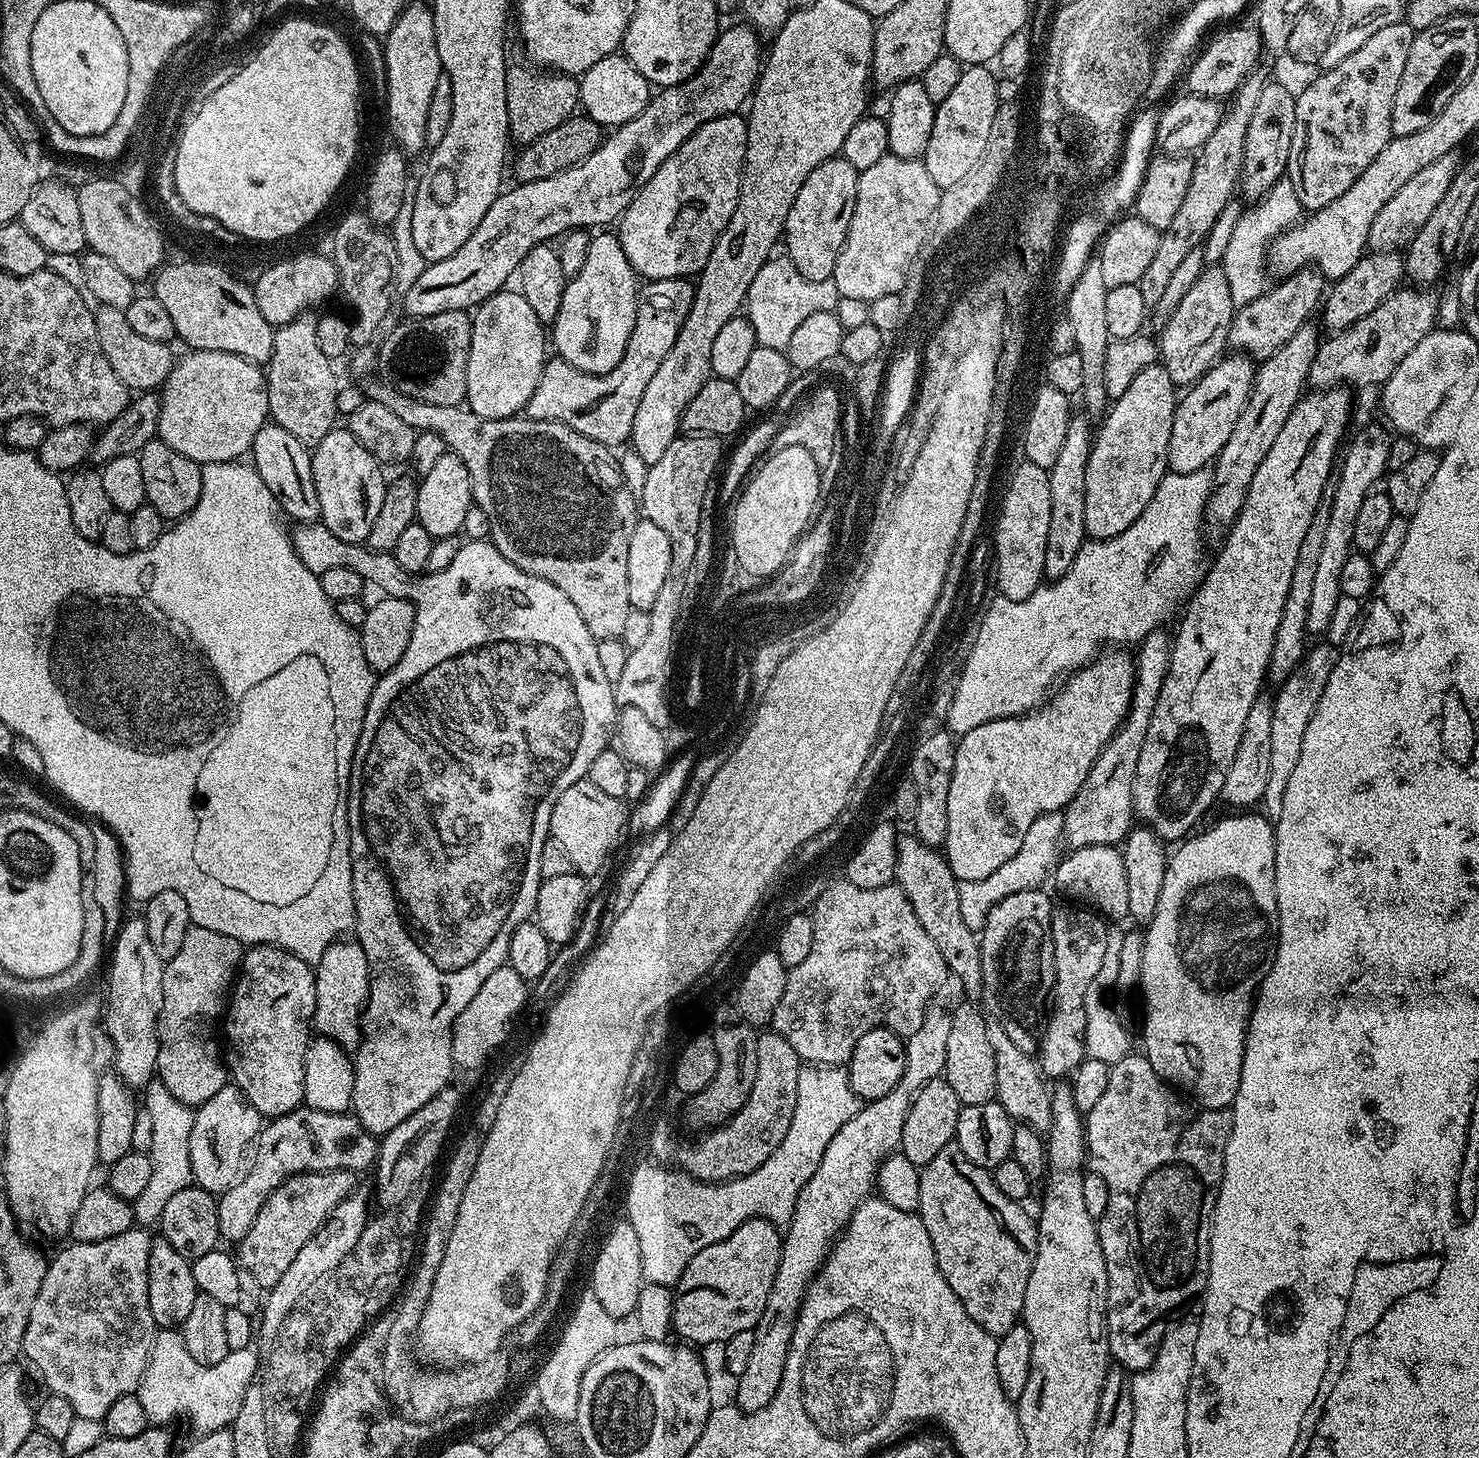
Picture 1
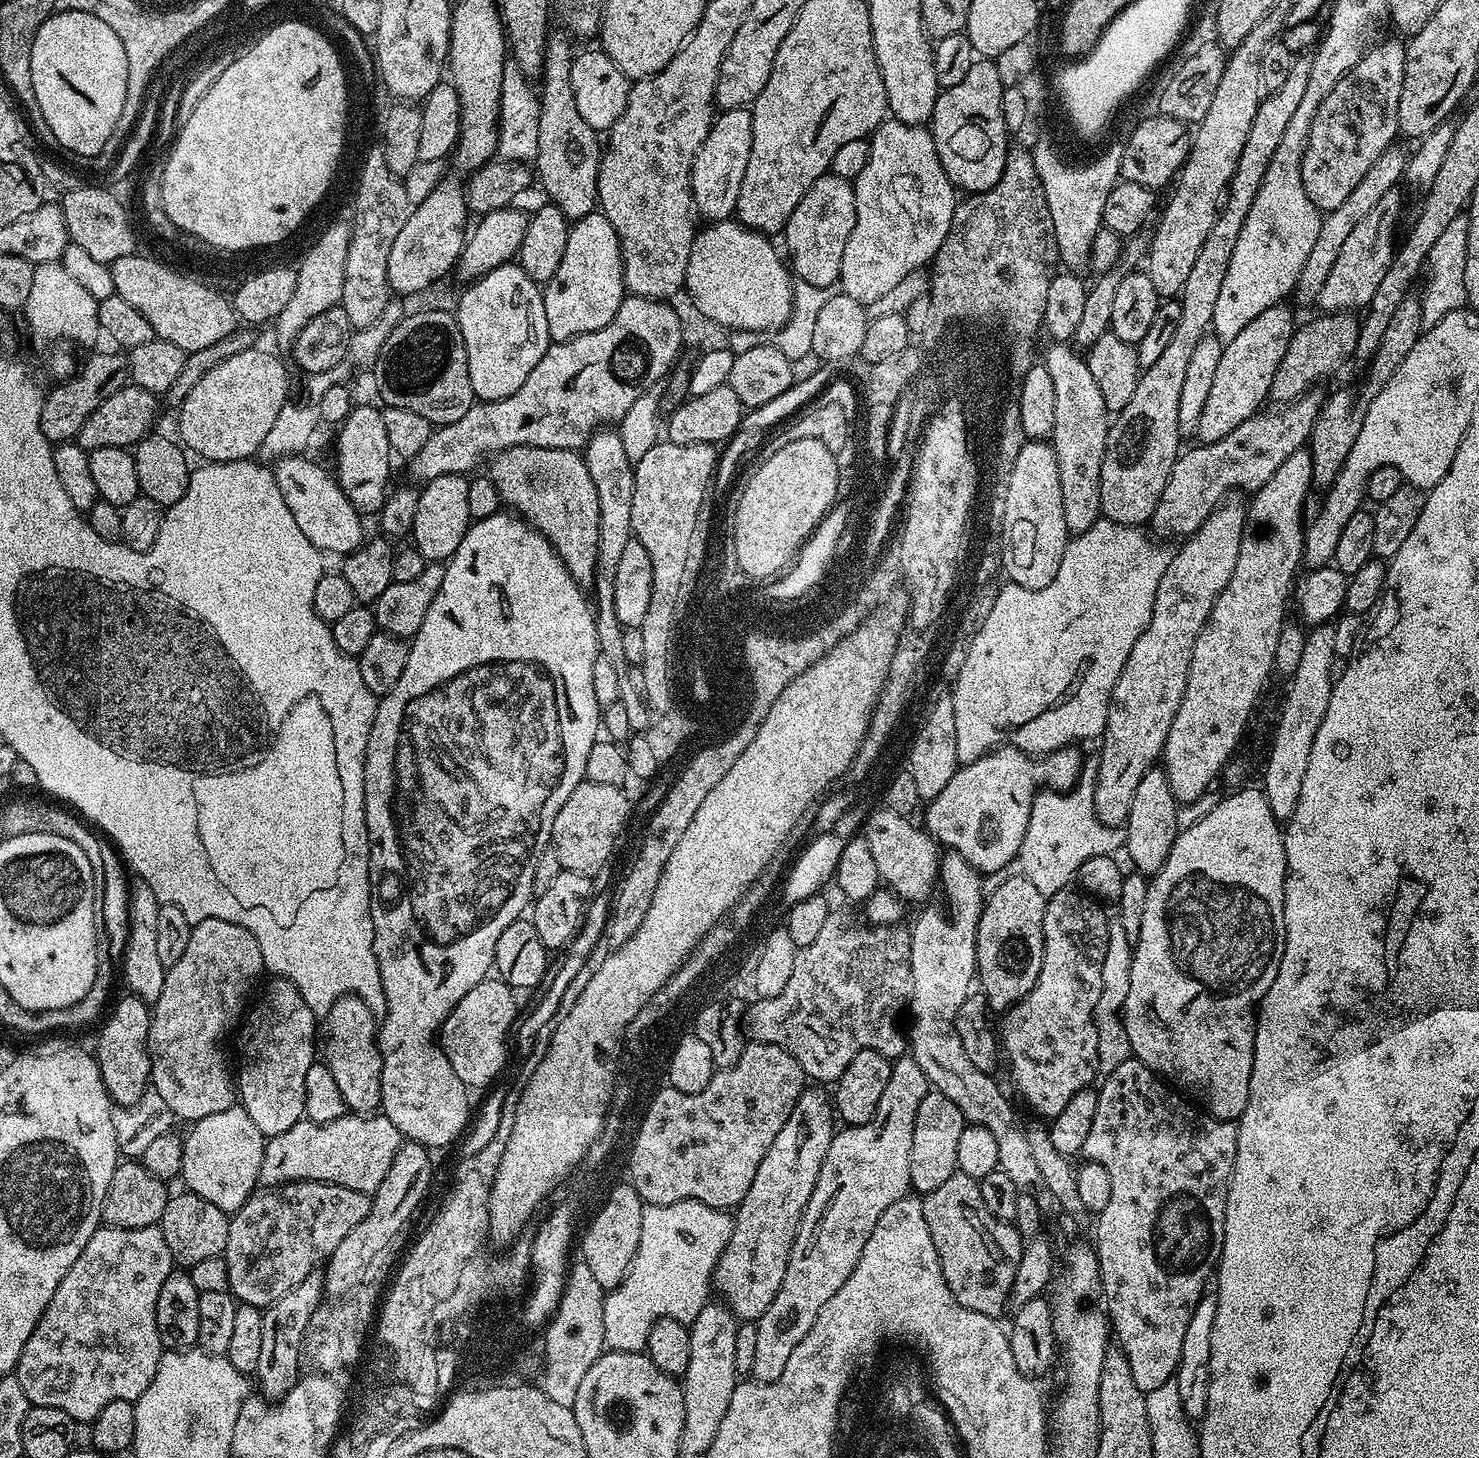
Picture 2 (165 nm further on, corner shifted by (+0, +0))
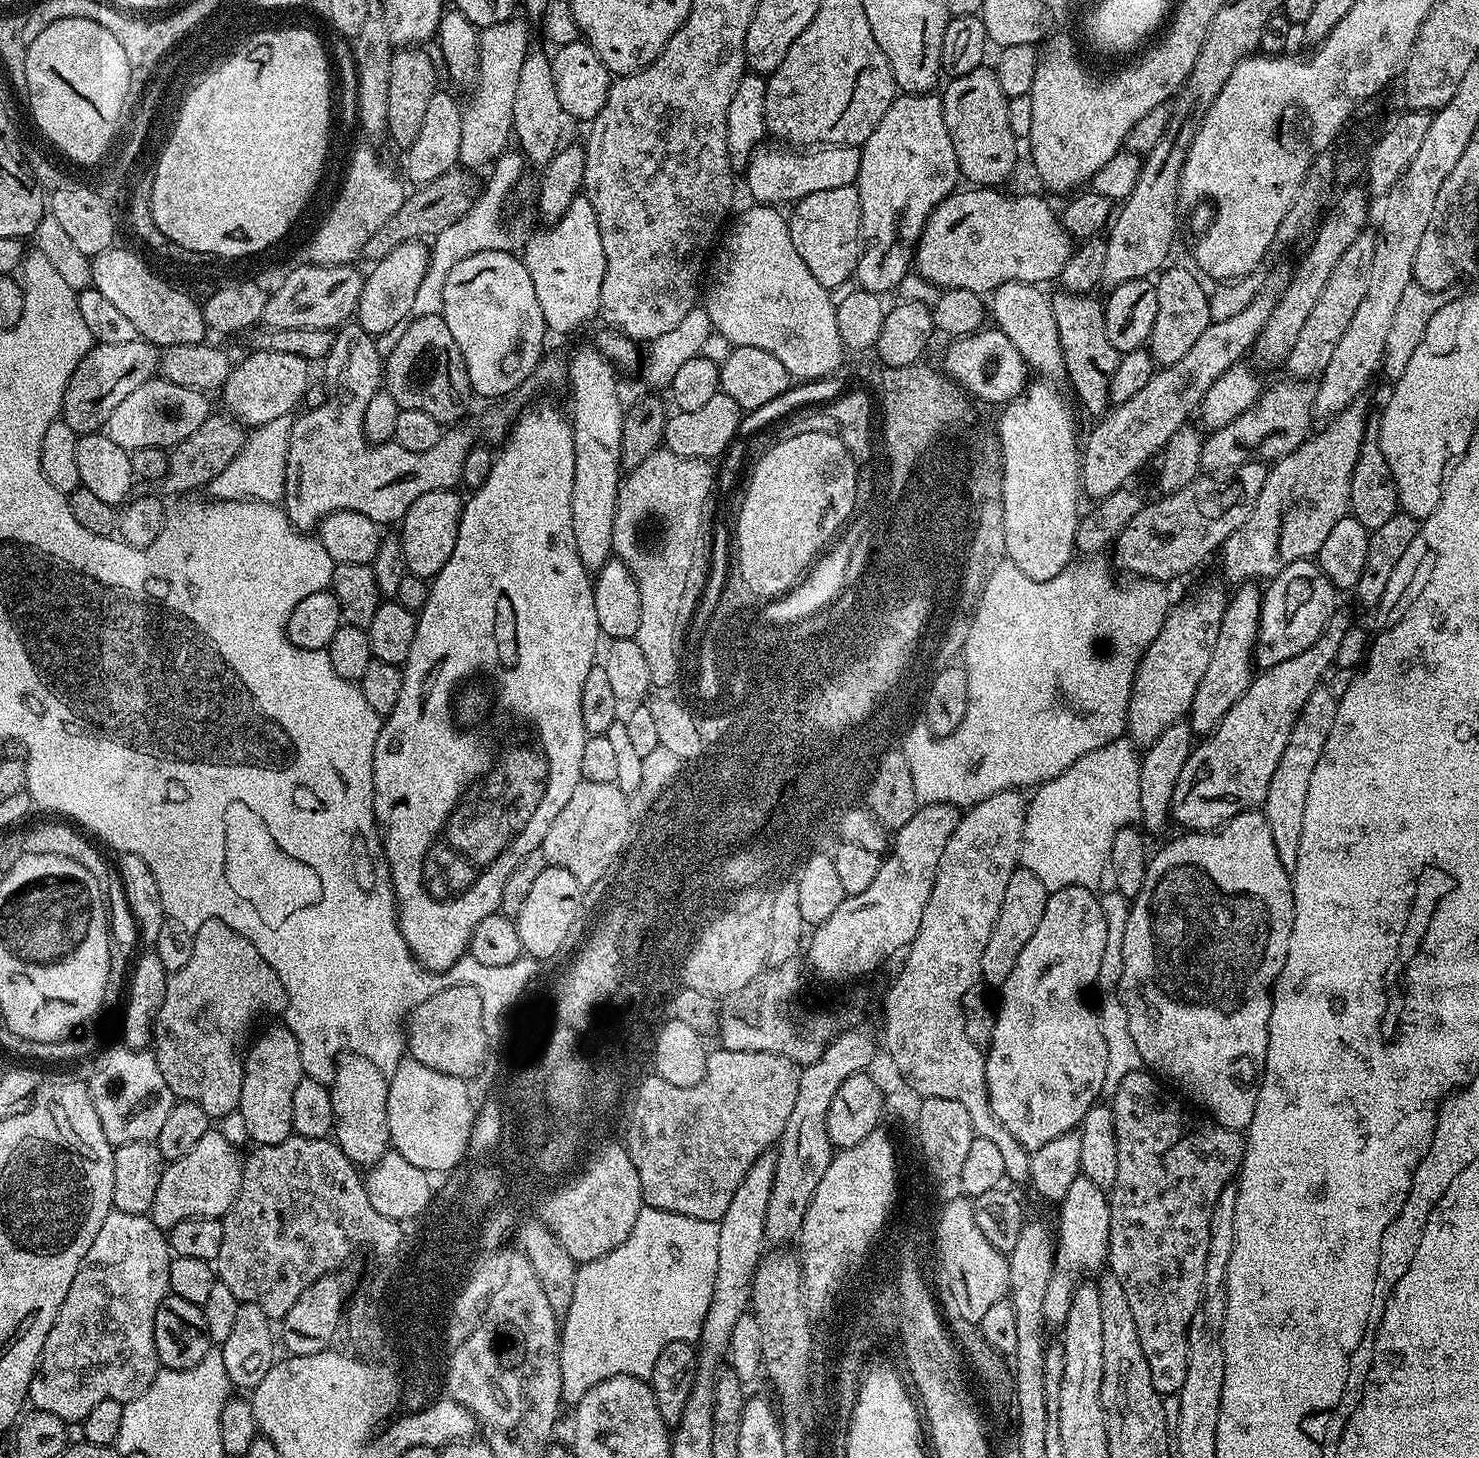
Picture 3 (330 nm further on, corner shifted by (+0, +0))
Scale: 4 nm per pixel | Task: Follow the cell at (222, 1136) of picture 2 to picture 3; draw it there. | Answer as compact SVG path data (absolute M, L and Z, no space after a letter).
M216 1130L202 1134L198 1146L186 1154L186 1158L171 1161L158 1182L158 1194L154 1194L152 1221L160 1228L170 1230L178 1222L195 1216L223 1218L230 1210L238 1190L242 1186L242 1170L245 1157L236 1153L236 1148Z

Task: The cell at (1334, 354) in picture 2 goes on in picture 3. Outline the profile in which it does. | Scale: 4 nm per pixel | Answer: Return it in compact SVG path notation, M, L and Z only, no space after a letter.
M1283 378L1273 388L1265 387L1258 402L1226 426L1204 436L1200 467L1205 473L1231 473L1244 464L1275 462L1299 448L1313 429L1316 384L1308 378Z

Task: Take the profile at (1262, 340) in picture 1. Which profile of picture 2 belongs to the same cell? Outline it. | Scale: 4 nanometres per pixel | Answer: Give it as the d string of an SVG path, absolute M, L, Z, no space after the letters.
M1400 146L1387 148L1382 158L1378 158L1378 162L1370 166L1362 182L1358 182L1358 186L1346 197L1346 202L1342 202L1342 206L1338 206L1321 219L1318 239L1314 242L1314 250L1310 250L1310 258L1306 258L1306 266L1302 266L1302 274L1296 283L1294 300L1300 304L1310 304L1310 306L1316 304L1318 294L1322 294L1322 286L1326 286L1326 278L1330 278L1330 269L1333 268L1334 261L1338 259L1338 253L1342 250L1342 242L1346 242L1350 230L1354 230L1354 226L1362 222L1366 214L1370 214L1370 209L1381 200L1382 194L1386 194L1386 190L1395 188L1401 183L1399 180L1403 178L1404 167L1407 164L1408 156L1400 149Z

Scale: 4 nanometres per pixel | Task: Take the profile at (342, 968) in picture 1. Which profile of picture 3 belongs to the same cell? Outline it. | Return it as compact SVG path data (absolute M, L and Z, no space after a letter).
M341 1055L330 1091L334 1106L334 1139L337 1146L357 1166L377 1164L390 1150L388 1123L386 1122L386 1098L389 1077L372 1060L365 1056Z

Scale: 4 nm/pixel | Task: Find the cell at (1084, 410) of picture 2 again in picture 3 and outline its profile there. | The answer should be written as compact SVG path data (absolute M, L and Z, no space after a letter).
M1006 282L995 289L990 296L990 314L993 323L1006 334L1010 342L1017 347L1031 371L1040 372L1048 380L1065 375L1062 358L1061 339L1058 338L1058 326L1053 316L1051 299L1039 285Z

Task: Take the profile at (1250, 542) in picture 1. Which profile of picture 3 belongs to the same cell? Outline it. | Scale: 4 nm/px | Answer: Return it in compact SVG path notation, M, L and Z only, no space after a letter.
M1245 582L1231 593L1222 614L1222 630L1218 630L1218 646L1214 646L1214 658L1210 658L1210 666L1206 669L1206 674L1202 674L1202 682L1194 694L1190 713L1193 733L1214 732L1230 706L1234 706L1234 702L1238 702L1238 698L1242 698L1242 694L1246 694L1252 684L1256 639L1260 633L1260 611L1264 601L1261 589L1256 587L1255 583Z

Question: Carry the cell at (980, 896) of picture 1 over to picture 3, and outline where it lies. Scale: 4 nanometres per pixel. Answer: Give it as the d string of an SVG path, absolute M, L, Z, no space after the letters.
M1127 735L1114 742L1106 742L1090 754L1082 754L1074 766L1070 766L1058 778L1039 785L1027 801L1028 813L1024 823L1024 847L1020 850L1023 867L1038 877L1038 882L1050 890L1066 886L1082 886L1099 889L1104 880L1104 872L1109 871L1110 850L1114 846L1114 834L1118 830L1135 825L1140 820L1142 810L1142 790L1140 789L1141 749Z

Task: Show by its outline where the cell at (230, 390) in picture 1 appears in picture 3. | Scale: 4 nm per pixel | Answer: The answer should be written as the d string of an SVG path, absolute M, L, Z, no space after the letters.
M250 351L244 361L237 363L224 383L222 395L229 413L245 426L259 426L295 413L308 388L309 361L296 353Z

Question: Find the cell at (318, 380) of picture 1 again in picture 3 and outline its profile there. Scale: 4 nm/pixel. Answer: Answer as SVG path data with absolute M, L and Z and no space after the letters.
M362 151L356 156L355 167L352 167L351 179L343 199L336 205L331 219L324 224L323 231L316 236L312 256L316 260L328 260L332 265L351 265L363 253L366 242L370 242L373 229L383 224L393 214L398 214L398 206L406 199L406 184L403 179L393 180L392 172L381 167L370 152Z

